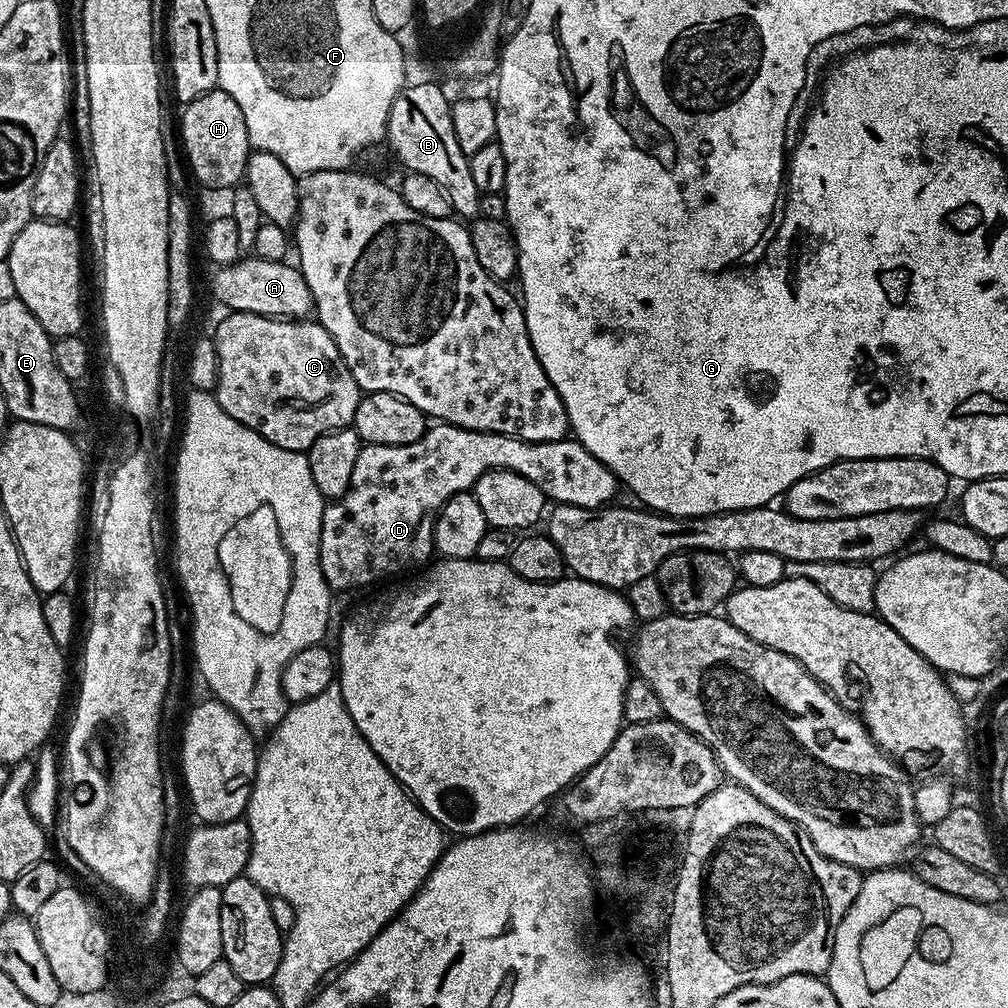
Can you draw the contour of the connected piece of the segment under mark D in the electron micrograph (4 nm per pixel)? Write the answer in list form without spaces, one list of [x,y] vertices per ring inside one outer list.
[[[436,422],[426,429],[418,442],[410,442],[406,446],[364,444],[358,454],[358,462],[354,462],[354,475],[350,477],[346,494],[340,500],[325,503],[322,514],[320,565],[329,589],[339,594],[351,588],[368,588],[387,576],[423,569],[434,556],[433,517],[443,509],[451,496],[475,489],[478,478],[482,478],[482,474],[491,468],[514,470],[522,474],[522,478],[530,478],[530,482],[534,482],[534,486],[542,489],[545,497],[556,504],[603,508],[618,489],[616,475],[574,438],[534,444],[531,440],[520,440],[517,436],[475,432]]]

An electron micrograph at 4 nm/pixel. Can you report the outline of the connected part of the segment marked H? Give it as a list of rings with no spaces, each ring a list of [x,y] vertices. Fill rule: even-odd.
[[[213,90],[183,105],[182,111],[184,117],[180,120],[180,136],[184,139],[184,152],[188,155],[188,164],[197,182],[208,188],[231,189],[239,185],[244,180],[250,145],[246,118],[242,118],[238,102],[234,102],[230,94]]]

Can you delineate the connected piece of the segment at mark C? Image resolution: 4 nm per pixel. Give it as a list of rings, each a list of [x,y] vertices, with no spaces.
[[[229,311],[228,317],[214,331],[220,365],[218,382],[214,389],[216,400],[242,426],[250,426],[262,438],[282,446],[282,450],[307,453],[308,447],[322,434],[339,428],[347,428],[356,419],[358,402],[362,395],[354,374],[340,357],[334,338],[319,322],[304,324],[300,318],[259,316],[249,312]]]

